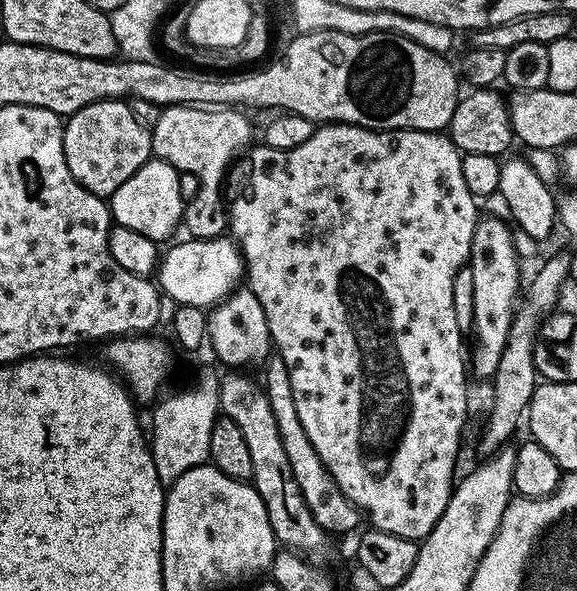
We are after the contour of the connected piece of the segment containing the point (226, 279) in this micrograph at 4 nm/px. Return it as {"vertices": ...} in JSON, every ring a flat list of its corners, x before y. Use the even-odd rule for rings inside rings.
{"vertices":[[227,236,203,240,187,238,184,241,172,243,169,246,172,247,162,253,155,272,156,283,166,297,169,295,175,300,176,305,193,305,202,309,214,307,244,279,242,252,238,244]]}

